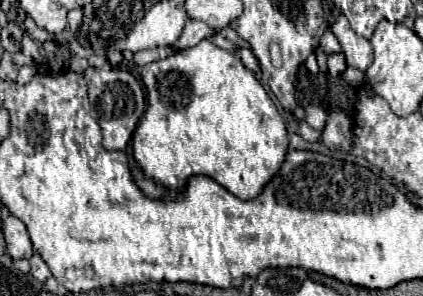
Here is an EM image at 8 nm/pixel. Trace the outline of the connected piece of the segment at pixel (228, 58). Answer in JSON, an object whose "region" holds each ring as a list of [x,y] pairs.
{"region":[[[201,40],[193,48],[179,50],[163,60],[147,64],[141,70],[141,80],[147,92],[147,110],[133,134],[133,156],[145,176],[167,188],[181,190],[189,176],[203,174],[219,182],[233,196],[249,200],[255,198],[281,168],[289,146],[285,122],[255,74],[229,50]]]}

